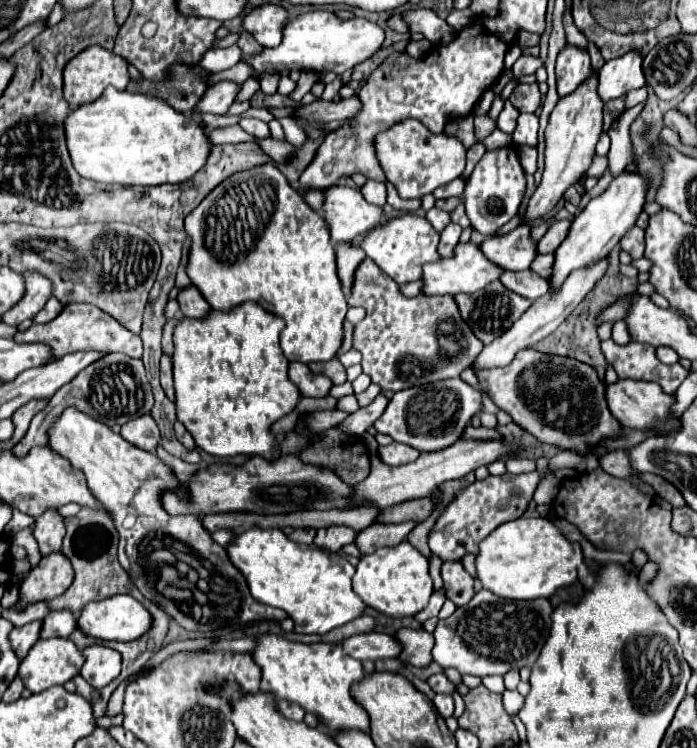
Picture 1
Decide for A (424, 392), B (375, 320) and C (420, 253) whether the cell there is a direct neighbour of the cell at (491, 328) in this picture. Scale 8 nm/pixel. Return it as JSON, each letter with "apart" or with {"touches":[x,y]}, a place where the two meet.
{"A":"apart","B":{"touches":[466,322]},"C":"apart"}

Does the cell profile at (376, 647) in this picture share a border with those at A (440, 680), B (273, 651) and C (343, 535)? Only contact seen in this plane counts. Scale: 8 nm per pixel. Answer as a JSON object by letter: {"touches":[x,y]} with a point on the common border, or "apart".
{"A":"apart","B":{"touches":[349,655]},"C":"apart"}

